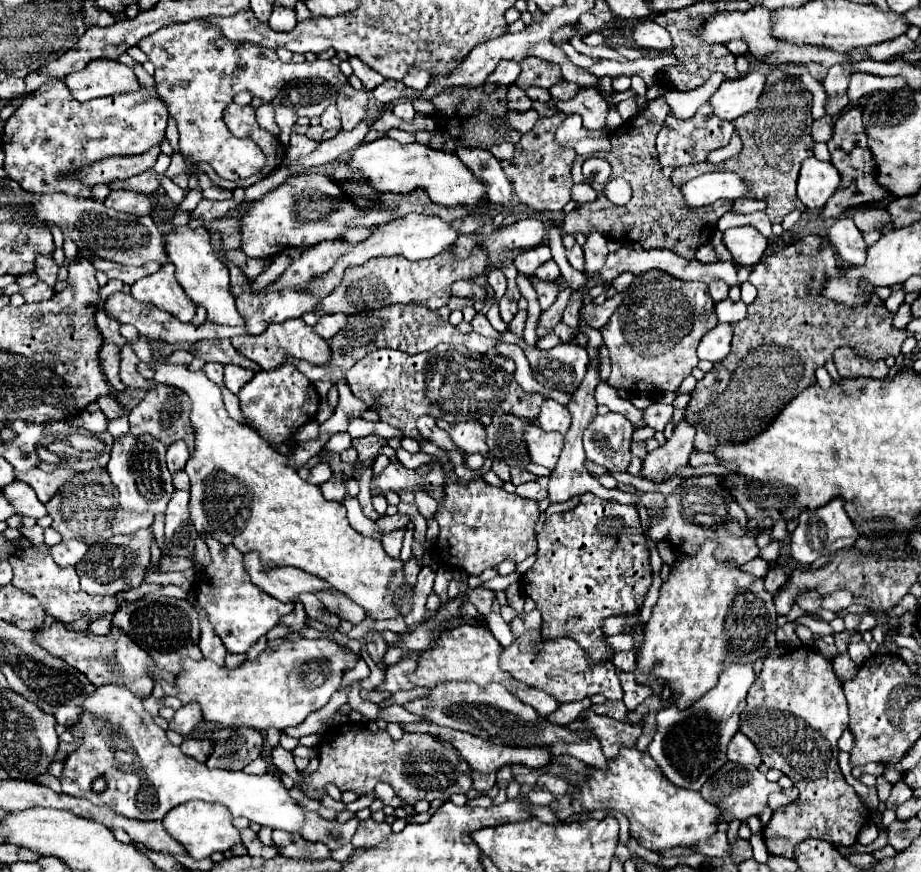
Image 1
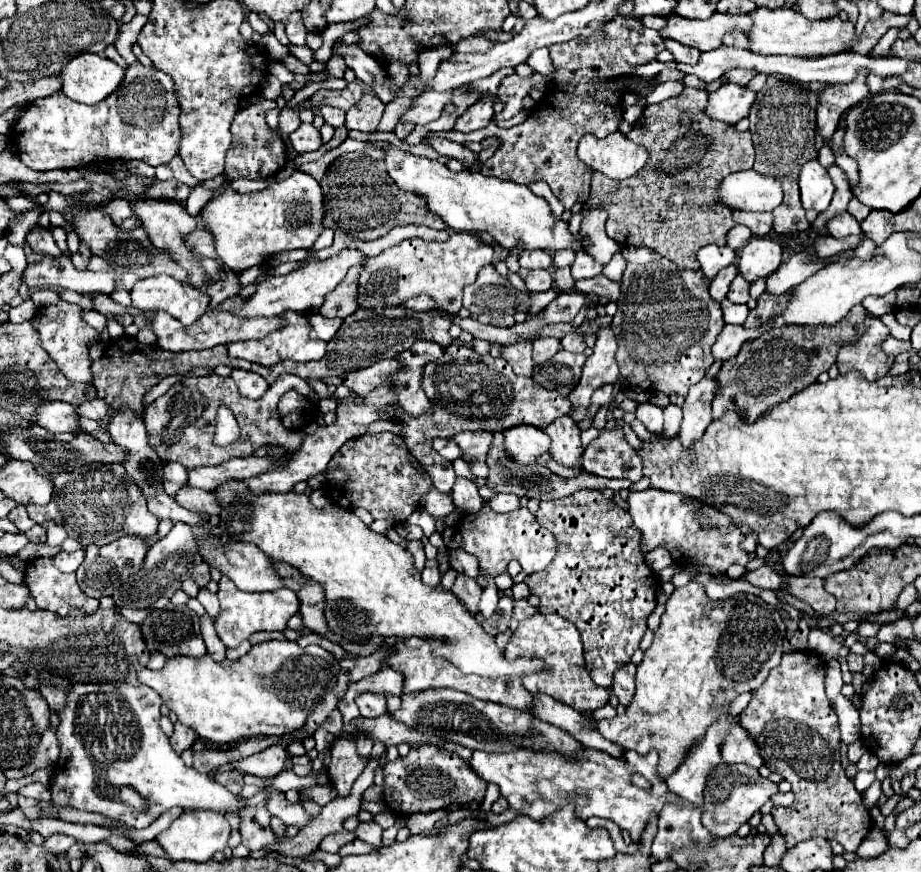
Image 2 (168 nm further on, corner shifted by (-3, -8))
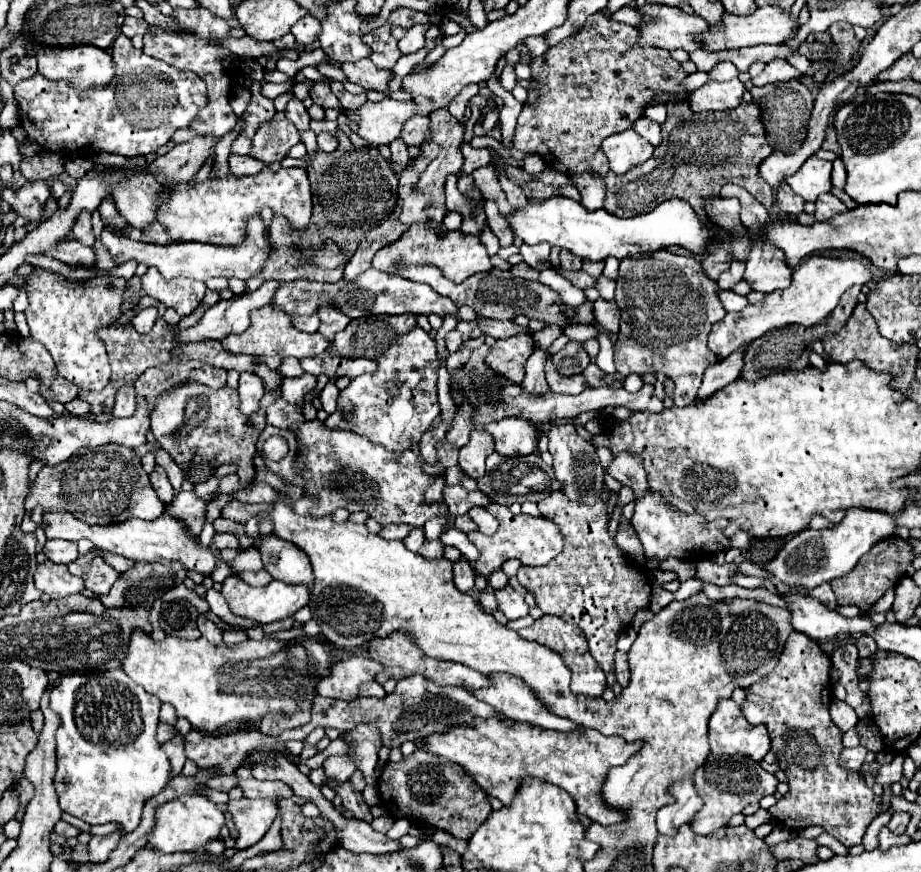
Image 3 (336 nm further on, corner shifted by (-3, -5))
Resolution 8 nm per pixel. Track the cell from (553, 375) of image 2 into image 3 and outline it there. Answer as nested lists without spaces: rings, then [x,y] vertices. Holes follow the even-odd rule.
[[[568,342],[560,352],[556,352],[552,356],[554,366],[558,368],[560,374],[564,376],[574,376],[580,374],[588,364],[590,364],[590,356],[586,354],[582,342]]]

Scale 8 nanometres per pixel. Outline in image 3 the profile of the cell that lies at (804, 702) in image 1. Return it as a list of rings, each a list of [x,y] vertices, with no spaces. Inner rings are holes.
[[[792,632],[780,654],[778,666],[766,678],[744,690],[746,698],[740,710],[750,724],[766,724],[772,752],[778,756],[778,766],[788,776],[790,790],[768,810],[770,816],[792,830],[822,826],[848,848],[862,842],[866,828],[880,812],[882,796],[874,794],[858,772],[838,766],[842,732],[828,714],[832,702],[830,666],[830,656],[818,642]]]

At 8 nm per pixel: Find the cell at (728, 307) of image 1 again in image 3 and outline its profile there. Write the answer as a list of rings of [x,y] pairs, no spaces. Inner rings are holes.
[[[718,290],[718,298],[724,304],[726,312],[740,312],[748,304],[748,300],[744,296],[738,296],[732,290]]]

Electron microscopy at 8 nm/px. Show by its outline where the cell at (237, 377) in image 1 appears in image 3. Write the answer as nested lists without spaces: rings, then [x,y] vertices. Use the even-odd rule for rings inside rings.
[[[240,372],[240,410],[242,414],[254,414],[260,410],[260,400],[264,396],[264,386],[260,378],[254,378],[250,372]]]

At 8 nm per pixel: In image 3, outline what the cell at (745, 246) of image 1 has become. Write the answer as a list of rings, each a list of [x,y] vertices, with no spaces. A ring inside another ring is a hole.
[[[754,244],[746,262],[744,280],[752,290],[774,292],[786,288],[792,282],[792,268],[784,262],[784,254],[770,244]]]

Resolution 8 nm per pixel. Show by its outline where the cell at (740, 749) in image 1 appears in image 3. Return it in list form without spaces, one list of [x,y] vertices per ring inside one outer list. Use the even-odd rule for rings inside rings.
[[[724,698],[722,702],[718,702],[718,708],[714,710],[714,714],[710,716],[710,748],[714,754],[740,754],[740,756],[750,756],[756,762],[760,762],[766,752],[770,750],[770,736],[766,726],[762,724],[750,724],[740,708],[734,704],[732,698]]]

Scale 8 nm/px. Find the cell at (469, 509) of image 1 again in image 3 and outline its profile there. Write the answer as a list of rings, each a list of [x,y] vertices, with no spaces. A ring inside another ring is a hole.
[[[492,502],[488,506],[488,510],[490,510],[490,514],[494,514],[500,520],[498,532],[494,536],[484,536],[480,530],[468,534],[470,542],[480,552],[480,558],[474,564],[478,574],[488,578],[494,570],[498,570],[502,566],[502,562],[506,562],[510,558],[518,558],[524,566],[544,566],[562,550],[564,540],[554,522],[550,522],[546,518],[534,518],[528,514],[512,514],[508,506],[502,506],[496,502]]]

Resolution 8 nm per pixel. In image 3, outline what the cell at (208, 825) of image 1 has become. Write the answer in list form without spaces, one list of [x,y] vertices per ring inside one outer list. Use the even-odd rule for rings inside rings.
[[[182,794],[156,808],[156,824],[148,836],[148,844],[154,850],[166,852],[166,854],[192,852],[196,848],[202,848],[208,840],[216,838],[222,826],[224,826],[224,814],[216,808],[212,800],[200,794]]]

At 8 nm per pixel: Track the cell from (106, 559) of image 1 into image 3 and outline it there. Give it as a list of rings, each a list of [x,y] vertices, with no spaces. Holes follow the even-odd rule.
[[[88,552],[80,556],[78,560],[68,564],[70,574],[80,576],[84,580],[84,586],[90,588],[94,594],[108,594],[114,580],[118,580],[118,572],[104,562],[104,558],[98,552]]]

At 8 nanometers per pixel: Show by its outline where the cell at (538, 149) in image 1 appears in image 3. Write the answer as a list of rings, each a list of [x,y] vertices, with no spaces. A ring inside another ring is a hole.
[[[600,12],[586,20],[580,34],[534,58],[530,70],[528,98],[518,116],[514,148],[542,156],[550,168],[566,176],[592,170],[604,178],[610,168],[602,154],[602,140],[632,128],[650,104],[660,102],[656,96],[678,94],[684,98],[688,94],[682,86],[688,72],[670,52],[640,48],[634,26],[602,18]]]

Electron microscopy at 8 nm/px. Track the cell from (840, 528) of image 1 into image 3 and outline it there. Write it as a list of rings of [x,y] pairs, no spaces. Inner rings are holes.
[[[848,510],[846,518],[832,530],[812,530],[806,528],[790,538],[778,556],[766,564],[770,576],[780,580],[790,588],[812,590],[822,582],[832,582],[848,574],[858,560],[880,540],[892,536],[896,530],[896,516],[870,510]]]

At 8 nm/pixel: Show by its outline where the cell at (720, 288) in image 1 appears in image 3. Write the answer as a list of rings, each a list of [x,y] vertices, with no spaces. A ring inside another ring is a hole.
[[[732,262],[730,268],[720,274],[718,286],[720,286],[722,290],[730,290],[736,282],[742,280],[742,274],[744,274],[744,264],[742,264],[742,262]]]

